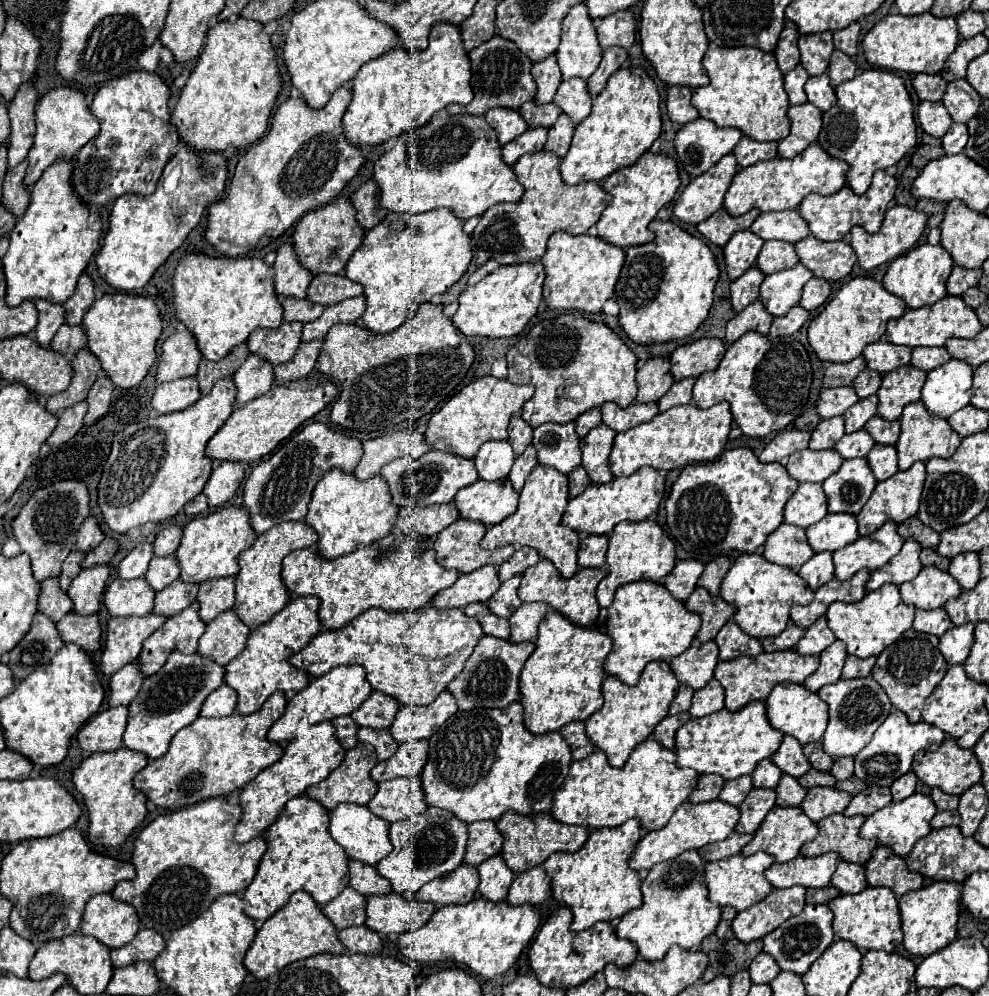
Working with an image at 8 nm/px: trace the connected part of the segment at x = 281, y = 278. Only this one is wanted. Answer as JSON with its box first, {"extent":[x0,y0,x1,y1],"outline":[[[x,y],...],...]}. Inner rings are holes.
{"extent":[273,242,313,300],"outline":[[[285,242],[277,248],[277,258],[275,258],[273,270],[275,270],[273,282],[275,282],[277,296],[295,298],[295,300],[305,298],[307,286],[313,278],[297,264],[293,246],[289,242]]]}

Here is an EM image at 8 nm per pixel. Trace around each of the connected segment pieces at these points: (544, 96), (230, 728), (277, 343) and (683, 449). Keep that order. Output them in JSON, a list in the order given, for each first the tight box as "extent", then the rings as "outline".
[{"extent":[531,56,561,104],"outline":[[[549,56],[549,60],[533,64],[531,74],[537,84],[537,94],[535,94],[533,102],[537,102],[537,104],[551,102],[561,84],[561,76],[559,76],[561,72],[557,72],[557,60],[553,60],[553,56]]]},{"extent":[133,694,285,808],"outline":[[[271,694],[265,704],[247,716],[197,718],[189,728],[173,736],[165,756],[149,762],[135,778],[133,786],[161,808],[183,808],[205,798],[217,798],[241,790],[261,770],[283,756],[283,748],[267,740],[267,732],[285,710],[285,694]]]},{"extent":[247,324,303,366],"outline":[[[281,324],[275,330],[257,330],[247,340],[247,350],[265,362],[277,366],[289,362],[299,346],[303,324]]]},{"extent":[609,402,733,476],"outline":[[[725,402],[715,404],[709,410],[695,408],[695,404],[669,408],[667,412],[657,414],[651,422],[639,424],[637,428],[631,428],[629,432],[621,432],[615,436],[609,454],[611,472],[613,476],[631,476],[641,466],[651,466],[669,472],[689,464],[711,462],[723,452],[731,424],[733,420],[729,412],[729,404]]]}]

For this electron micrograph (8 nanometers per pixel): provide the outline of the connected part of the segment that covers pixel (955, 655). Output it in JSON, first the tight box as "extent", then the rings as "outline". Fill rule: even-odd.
{"extent":[939,624,973,668],"outline":[[[963,624],[961,628],[953,626],[939,638],[939,652],[945,656],[947,668],[963,664],[973,646],[973,624]]]}

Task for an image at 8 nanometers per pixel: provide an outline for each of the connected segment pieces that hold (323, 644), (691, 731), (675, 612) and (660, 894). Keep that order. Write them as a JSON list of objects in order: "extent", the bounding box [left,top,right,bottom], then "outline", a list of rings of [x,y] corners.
[{"extent":[289,604,481,706],"outline":[[[431,604],[423,606],[417,612],[385,612],[379,608],[371,608],[341,630],[321,630],[309,646],[289,656],[289,664],[315,678],[323,676],[335,666],[359,664],[365,668],[365,678],[373,690],[395,698],[401,706],[427,706],[445,690],[445,684],[449,684],[449,680],[453,680],[453,676],[461,672],[465,660],[471,656],[481,636],[481,624],[477,624],[477,620],[469,620],[469,616],[465,616],[461,608],[453,608],[449,612],[437,612],[437,608],[433,608]]]},{"extent":[677,700,781,780],"outline":[[[757,700],[747,704],[739,712],[729,712],[723,708],[705,718],[693,718],[677,730],[677,766],[693,768],[697,774],[717,774],[725,780],[733,780],[743,774],[751,774],[763,758],[771,758],[777,752],[781,740],[781,732],[773,732],[773,728],[769,728],[763,702]]]},{"extent":[595,580,701,686],"outline":[[[647,580],[625,584],[617,588],[613,604],[603,608],[595,622],[595,628],[613,640],[613,648],[605,660],[605,672],[633,686],[649,662],[675,658],[685,652],[699,626],[701,618],[691,614],[683,602],[675,600],[665,586]]]},{"extent":[615,850,721,962],"outline":[[[687,850],[673,860],[655,864],[647,878],[641,882],[643,904],[627,912],[617,924],[615,932],[619,938],[625,938],[637,946],[637,952],[647,962],[663,960],[665,952],[677,944],[685,950],[699,946],[703,938],[715,932],[721,916],[721,908],[709,902],[707,888],[699,880],[703,876],[703,858],[697,850]]]}]

